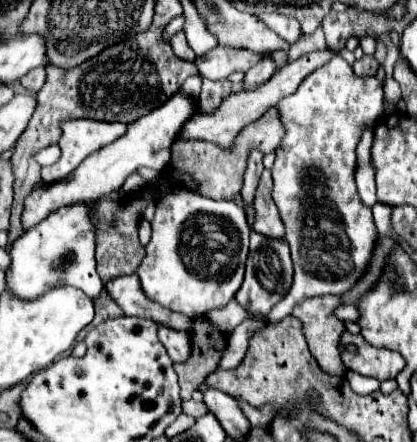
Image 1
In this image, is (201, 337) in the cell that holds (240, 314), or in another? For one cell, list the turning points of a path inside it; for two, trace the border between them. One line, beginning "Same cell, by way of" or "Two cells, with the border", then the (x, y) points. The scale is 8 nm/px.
Two cells, with the border (204, 316), (208, 323), (211, 323), (213, 326), (215, 326), (216, 329), (219, 329), (220, 331), (223, 331), (225, 334), (228, 335)

